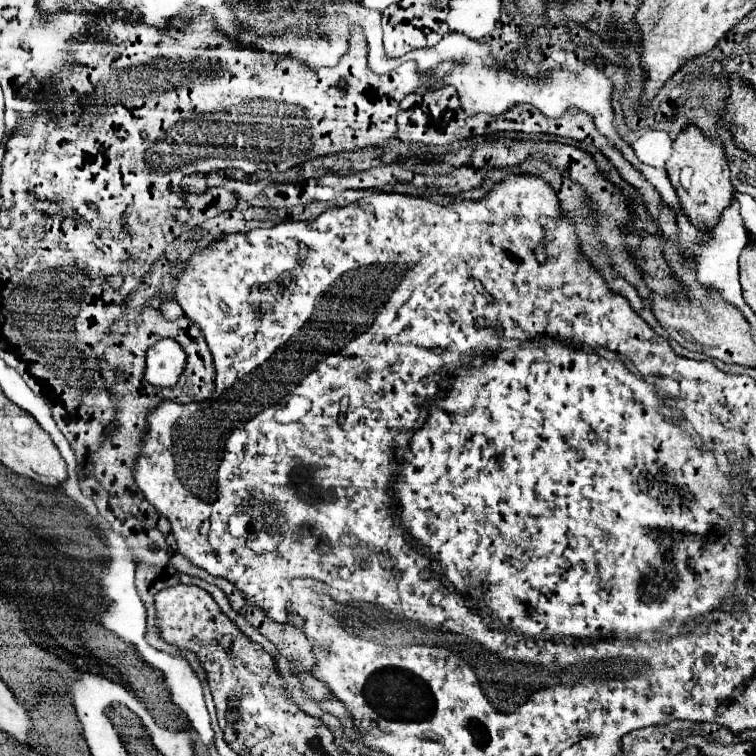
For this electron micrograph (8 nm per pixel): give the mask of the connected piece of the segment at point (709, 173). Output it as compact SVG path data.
M687 124L673 140L673 154L667 160L665 168L669 172L671 184L679 194L681 210L693 220L693 224L701 230L707 230L713 224L717 224L719 214L723 212L723 208L731 204L733 198L733 186L729 180L729 162L723 144L717 138L705 136L699 126Z

